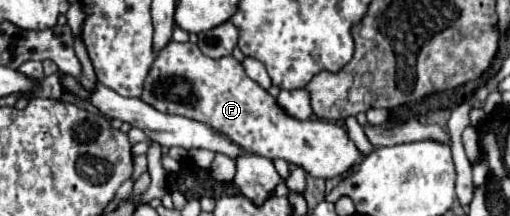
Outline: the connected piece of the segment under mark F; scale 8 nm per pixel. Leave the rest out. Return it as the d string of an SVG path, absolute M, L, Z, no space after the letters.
M169 42L153 62L141 100L165 114L179 114L207 122L215 130L227 134L245 150L269 160L285 158L289 164L303 166L315 178L337 178L363 162L363 154L349 134L333 122L325 120L295 120L287 116L257 82L253 82L241 62L233 56L213 60L205 56L197 44Z

